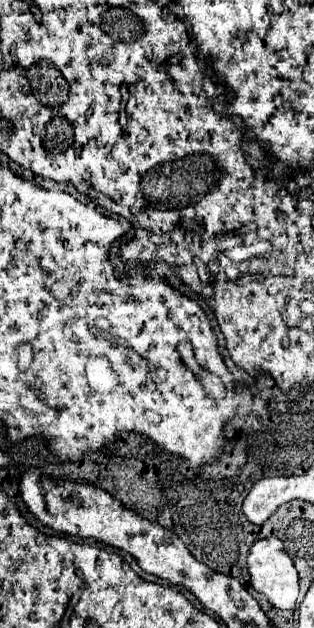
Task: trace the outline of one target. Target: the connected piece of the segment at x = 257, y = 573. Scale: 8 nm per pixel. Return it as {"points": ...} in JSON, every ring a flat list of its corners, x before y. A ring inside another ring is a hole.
{"points":[[274,539,256,541,248,553,248,571,250,571,254,589,262,593,272,607,294,609,296,599,298,599,298,573,294,569,292,559,286,555,282,541,274,541]]}

